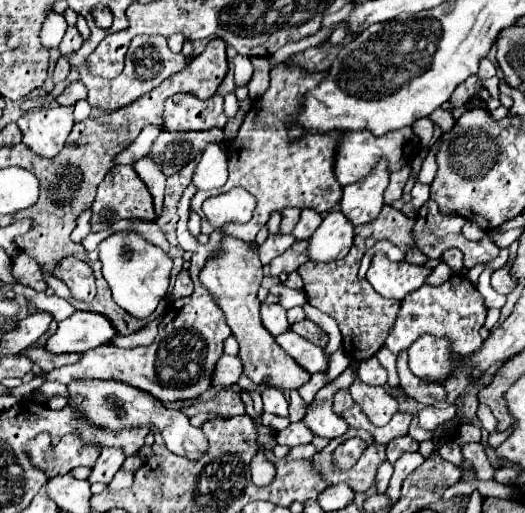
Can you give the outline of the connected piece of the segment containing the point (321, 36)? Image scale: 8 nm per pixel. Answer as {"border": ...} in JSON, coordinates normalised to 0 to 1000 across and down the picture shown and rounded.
{"border":[[[615,53],[613,57],[610,57],[610,60],[594,70],[577,74],[568,82],[550,82],[549,86],[541,88],[514,111],[514,136],[518,136],[518,133],[522,133],[526,125],[545,119],[554,109],[579,99],[589,92],[604,90],[608,84],[627,72],[632,60],[632,53]]]}

